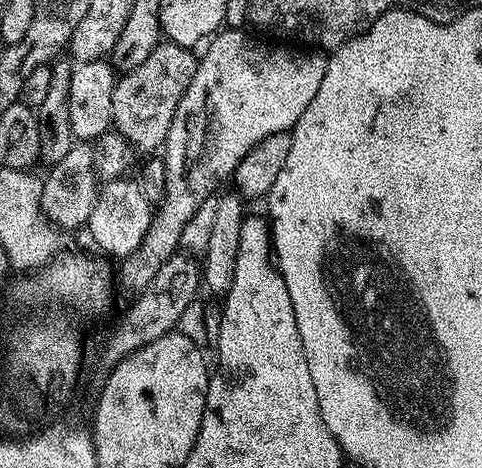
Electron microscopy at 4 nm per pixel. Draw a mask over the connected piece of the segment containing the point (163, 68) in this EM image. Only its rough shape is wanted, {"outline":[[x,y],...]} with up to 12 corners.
{"outline":[[163,40],[115,81],[112,126],[135,151],[165,147],[196,76]]}

